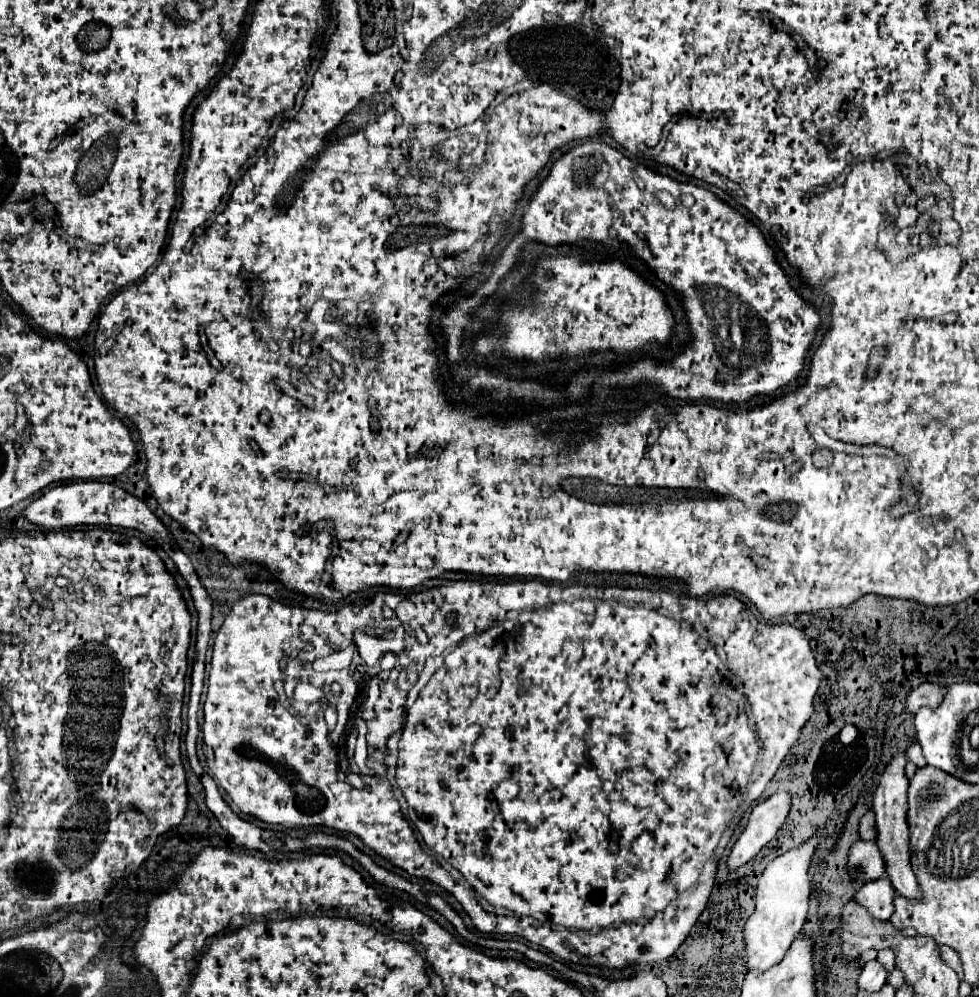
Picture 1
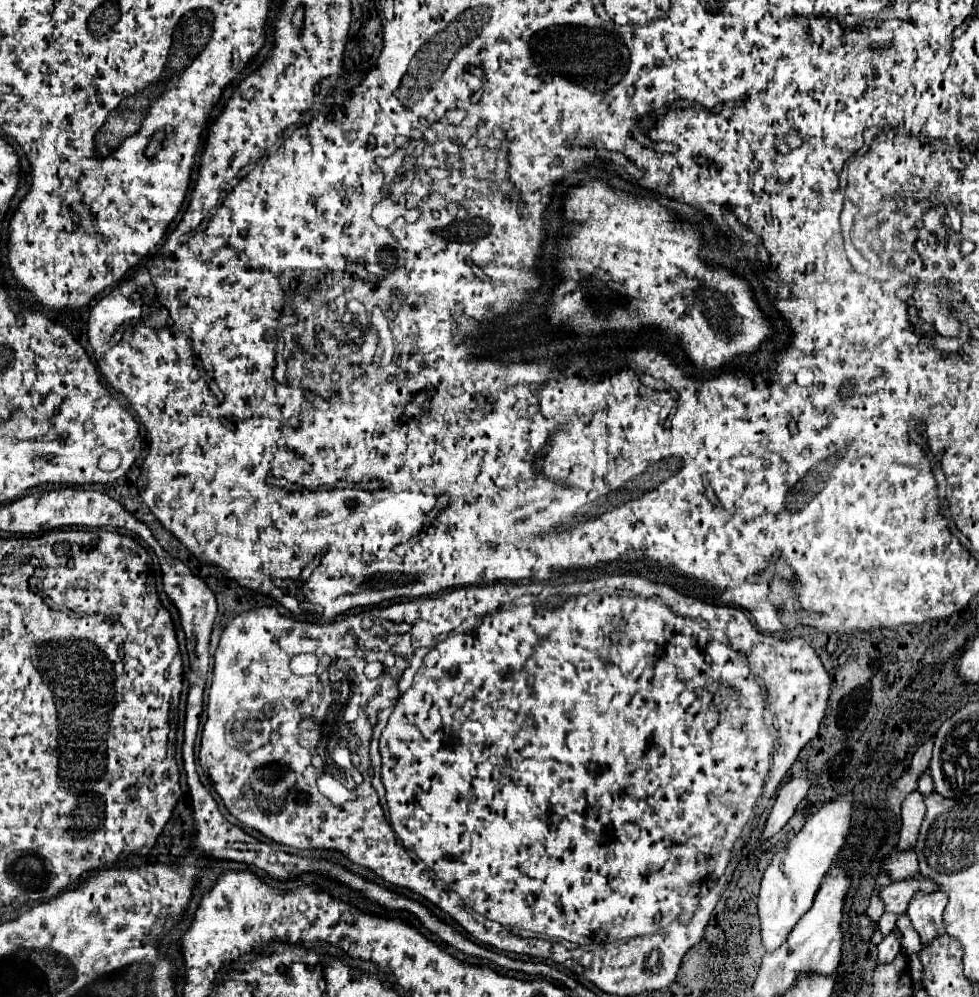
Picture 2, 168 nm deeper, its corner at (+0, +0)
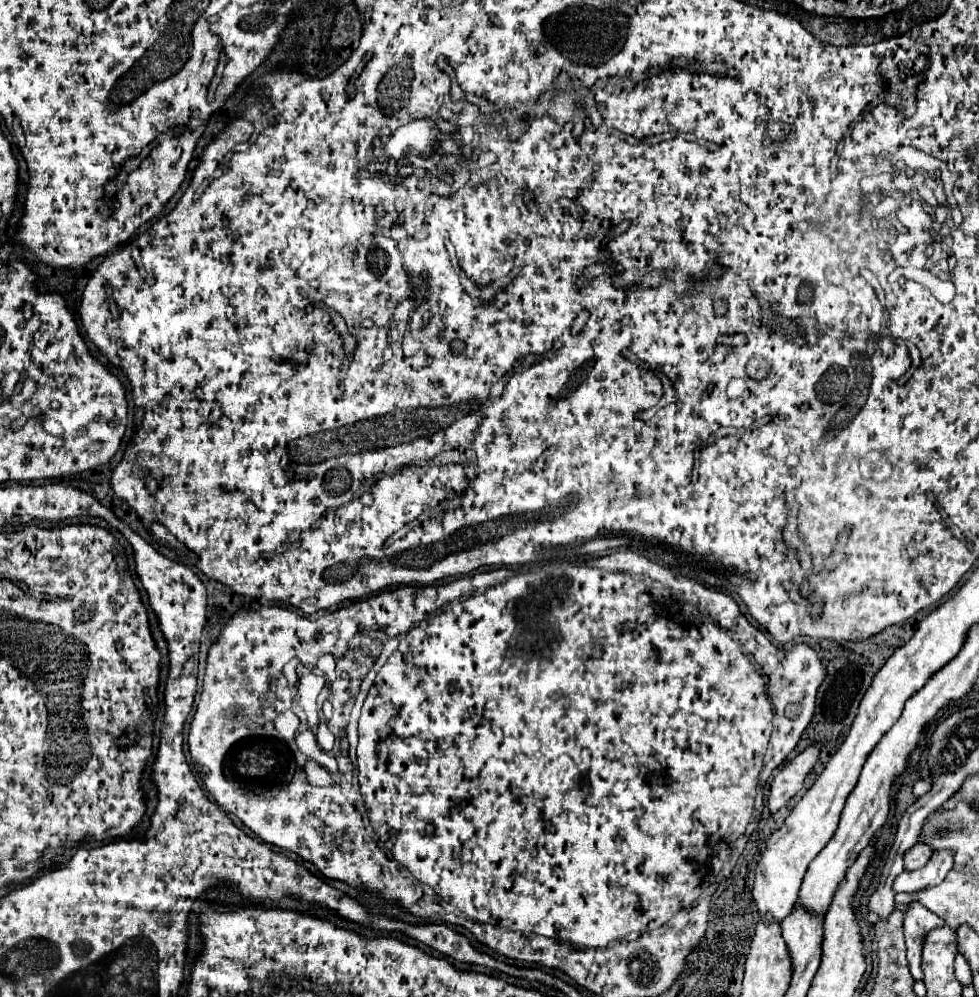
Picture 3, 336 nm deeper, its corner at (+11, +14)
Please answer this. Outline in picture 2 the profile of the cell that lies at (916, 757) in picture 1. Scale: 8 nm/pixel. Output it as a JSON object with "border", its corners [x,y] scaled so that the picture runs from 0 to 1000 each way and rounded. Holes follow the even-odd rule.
{"border":[[[946,771],[946,773],[942,773],[942,777],[938,779],[938,793],[940,793],[942,797],[948,797],[952,791],[954,791],[952,777],[950,777],[950,773]]]}

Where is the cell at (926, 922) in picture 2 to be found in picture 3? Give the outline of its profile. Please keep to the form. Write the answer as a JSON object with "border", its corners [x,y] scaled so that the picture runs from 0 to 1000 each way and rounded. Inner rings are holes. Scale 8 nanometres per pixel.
{"border":[[[928,906],[928,912],[924,916],[924,948],[926,948],[926,964],[928,964],[928,974],[935,984],[943,982],[941,974],[941,952],[943,944],[949,934],[963,930],[963,922],[945,912],[939,906]]]}

